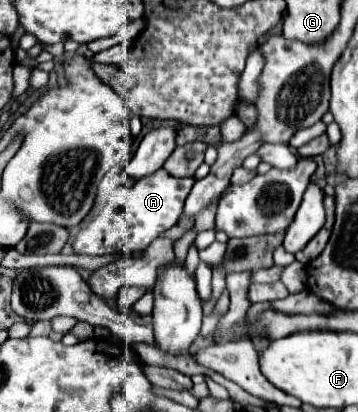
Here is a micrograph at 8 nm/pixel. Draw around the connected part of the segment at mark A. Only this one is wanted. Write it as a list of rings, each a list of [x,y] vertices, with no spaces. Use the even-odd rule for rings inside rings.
[[[159,169],[145,179],[133,183],[131,187],[116,187],[111,192],[97,193],[94,205],[88,215],[79,224],[77,233],[73,241],[73,251],[83,253],[83,255],[107,255],[107,253],[135,253],[135,251],[145,251],[147,245],[157,239],[163,231],[173,227],[181,213],[183,213],[183,201],[189,195],[191,187],[195,183],[195,177],[173,177],[165,169]]]

